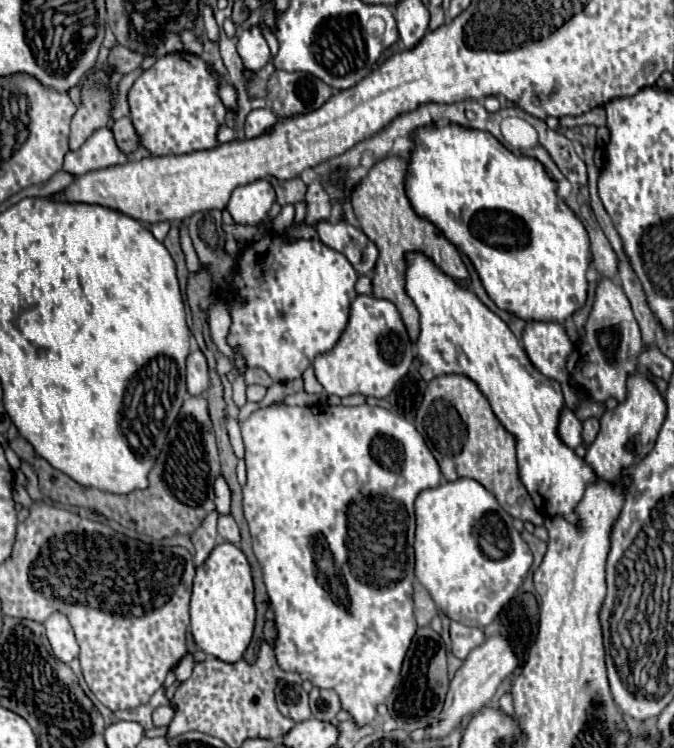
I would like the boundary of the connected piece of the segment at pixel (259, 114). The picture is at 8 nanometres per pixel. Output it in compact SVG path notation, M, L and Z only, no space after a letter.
M262 108L262 110L252 110L246 118L244 130L246 130L246 138L258 138L262 134L266 134L268 130L274 128L274 124L278 122L278 118L272 114L270 108Z

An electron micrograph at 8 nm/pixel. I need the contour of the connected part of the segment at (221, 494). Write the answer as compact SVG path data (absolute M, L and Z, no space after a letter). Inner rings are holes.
M218 478L214 484L214 490L216 490L216 512L220 516L228 516L230 514L230 488L228 488L228 484L222 478Z

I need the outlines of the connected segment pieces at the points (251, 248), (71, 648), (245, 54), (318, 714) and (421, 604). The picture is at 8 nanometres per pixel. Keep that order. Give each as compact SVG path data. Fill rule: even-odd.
M272 232L260 242L244 246L238 258L238 276L234 276L234 288L230 294L222 296L230 300L232 314L228 344L238 348L246 358L248 368L245 381L252 380L248 374L249 368L260 368L257 370L265 371L275 382L301 377L313 363L316 354L328 352L342 334L342 328L346 328L350 300L356 296L356 280L358 274L348 258L332 248L326 248L320 240L286 242L280 234Z
M54 612L46 622L46 638L52 646L52 652L58 660L70 664L76 656L78 656L78 644L74 638L74 632L70 628L70 622L66 620L66 616L62 616L60 612Z
M258 24L250 26L250 28L244 28L240 32L240 38L238 38L238 54L244 62L244 66L252 72L260 70L270 58L270 48L268 48L268 42L262 34L262 28Z
M312 688L310 690L310 708L312 716L322 720L322 722L332 722L336 714L340 712L340 700L334 690L322 690L322 688Z
M414 582L414 614L416 614L418 626L428 626L430 620L438 614L430 594L420 582Z

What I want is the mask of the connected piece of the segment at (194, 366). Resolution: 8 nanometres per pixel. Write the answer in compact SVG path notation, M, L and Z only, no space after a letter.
M200 350L190 352L186 364L188 364L188 372L186 372L188 392L192 396L202 396L208 388L208 366L204 354Z

